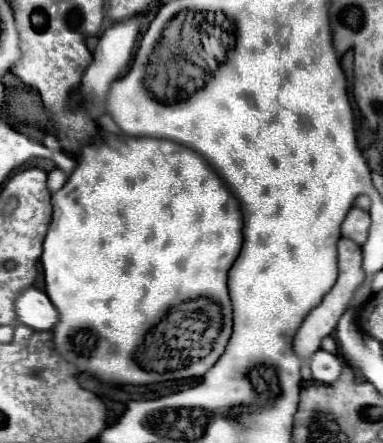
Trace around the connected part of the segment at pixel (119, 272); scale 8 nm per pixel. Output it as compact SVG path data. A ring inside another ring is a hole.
M102 136L86 144L76 156L78 166L68 182L52 194L54 216L44 238L40 260L46 294L60 314L58 326L52 330L56 352L80 372L88 372L110 386L146 386L166 380L200 378L222 356L232 334L226 274L242 246L242 214L238 200L228 192L206 160L200 154L186 150L182 144L130 136L116 136L116 144L124 146L108 146ZM196 296L214 300L224 314L222 330L214 340L210 354L196 364L164 374L144 370L136 360L136 350L144 342L148 328L162 318L162 310L168 312L168 308Z

